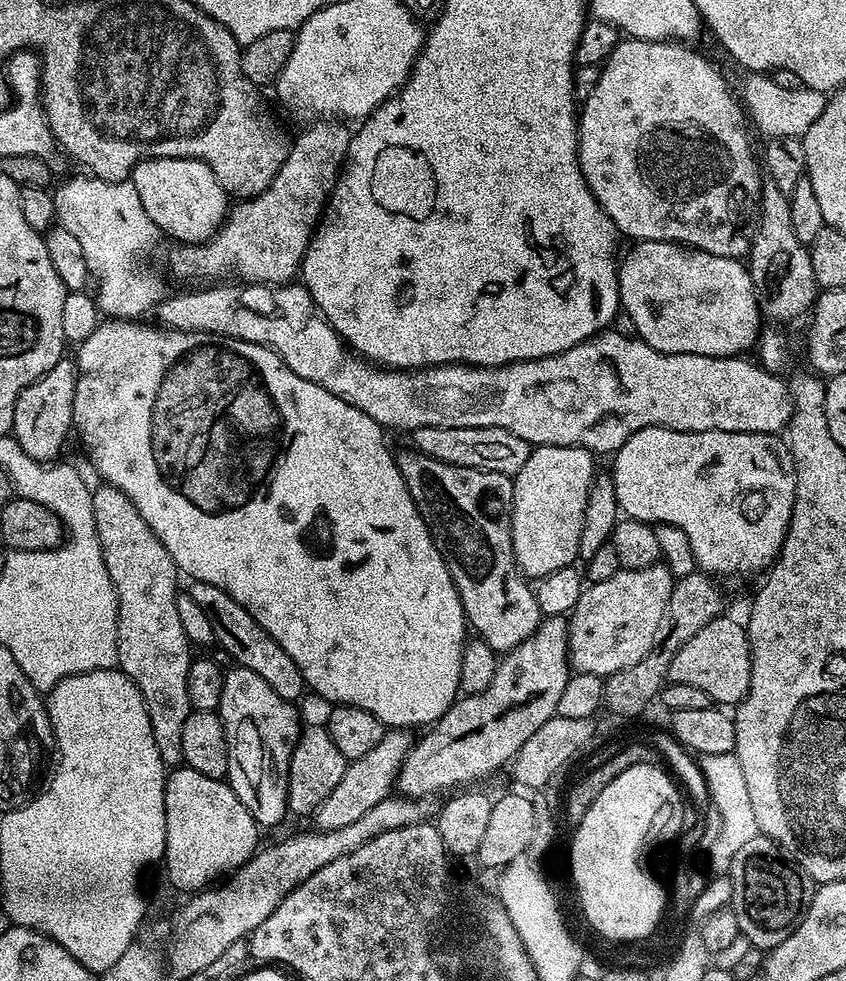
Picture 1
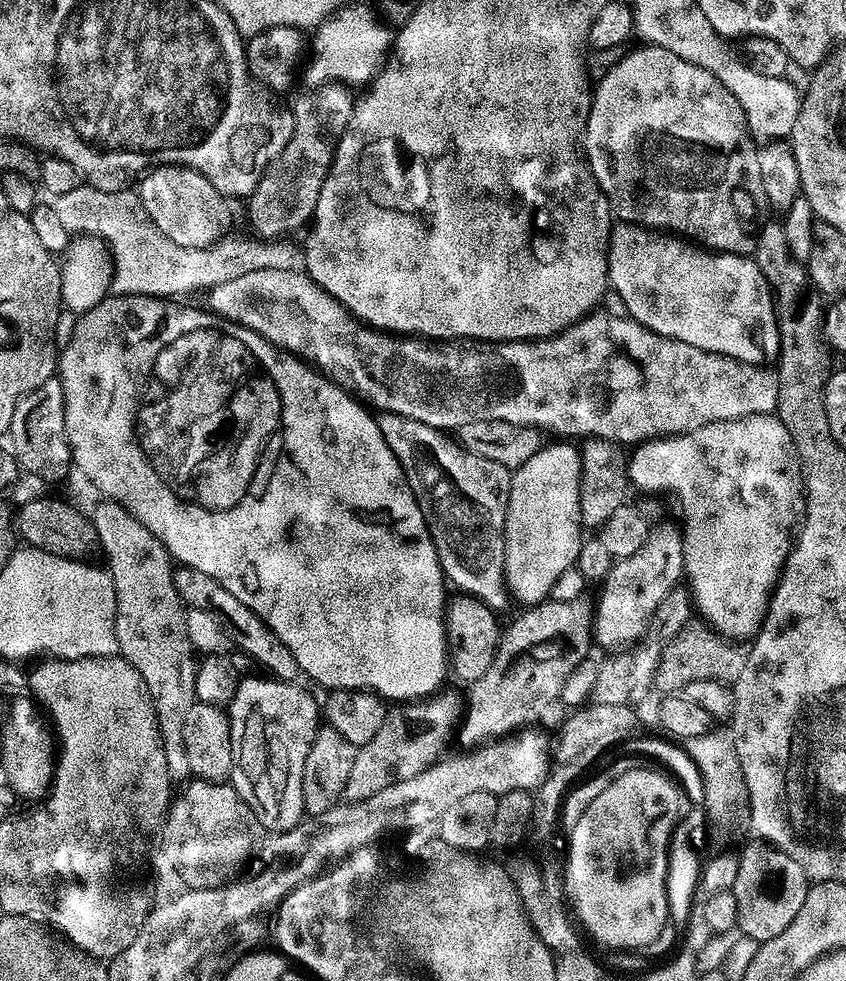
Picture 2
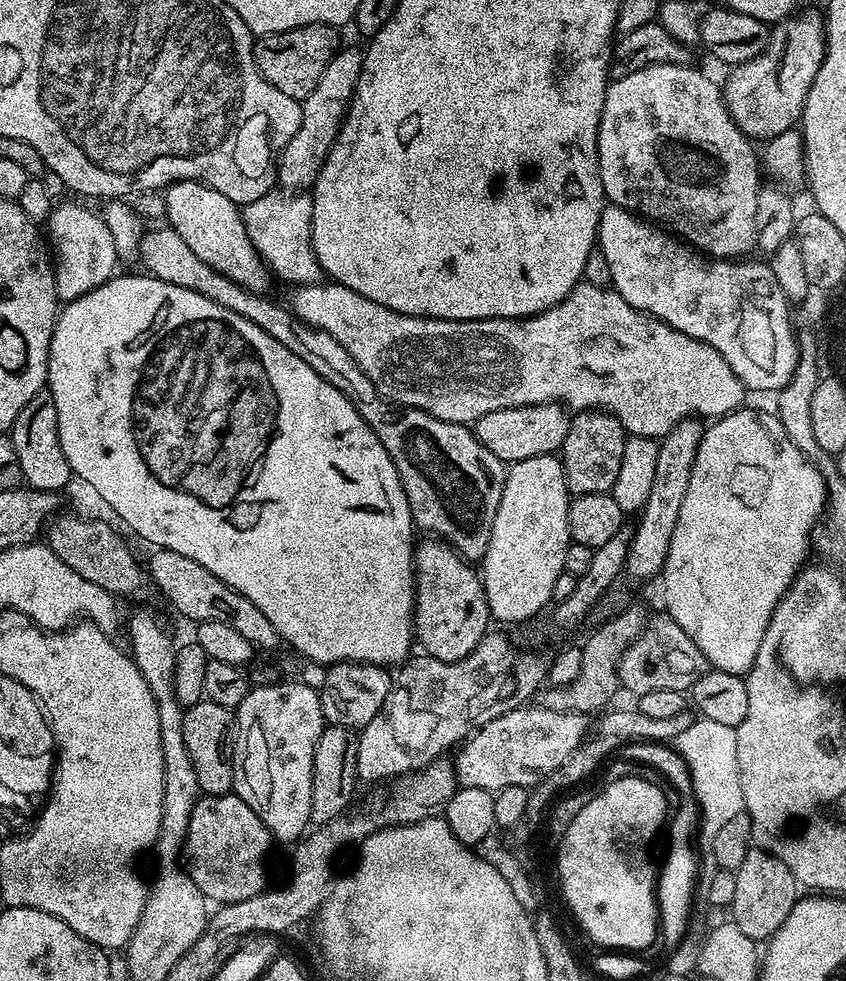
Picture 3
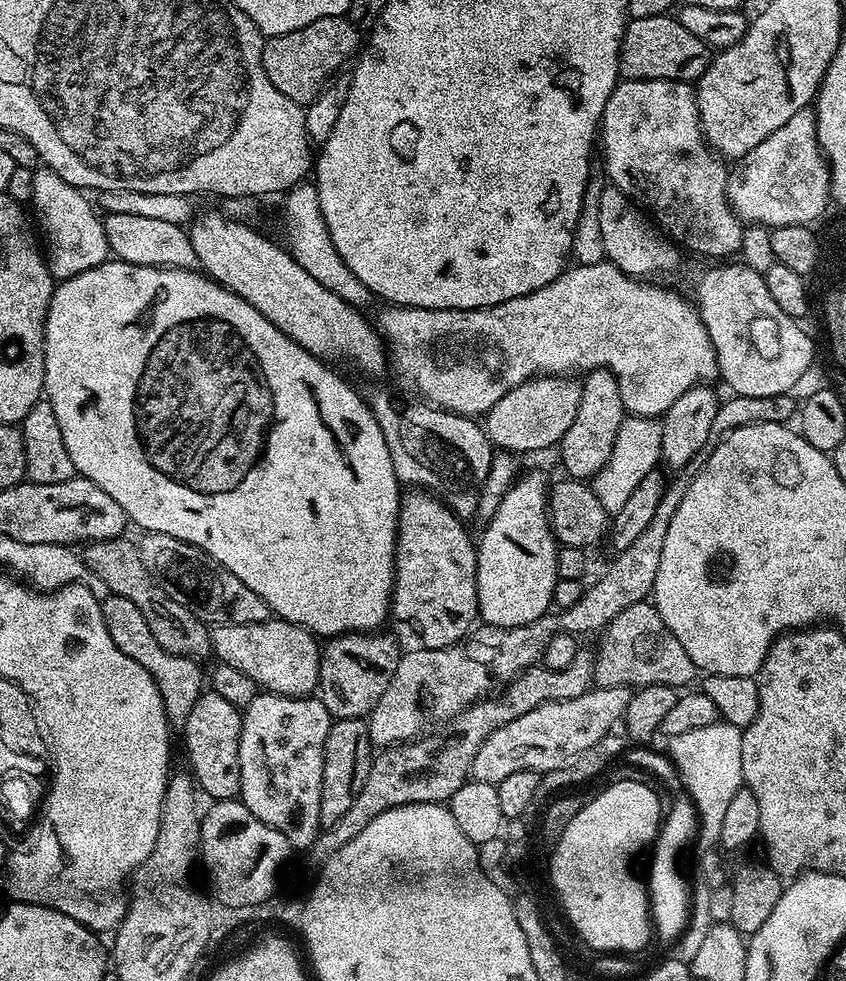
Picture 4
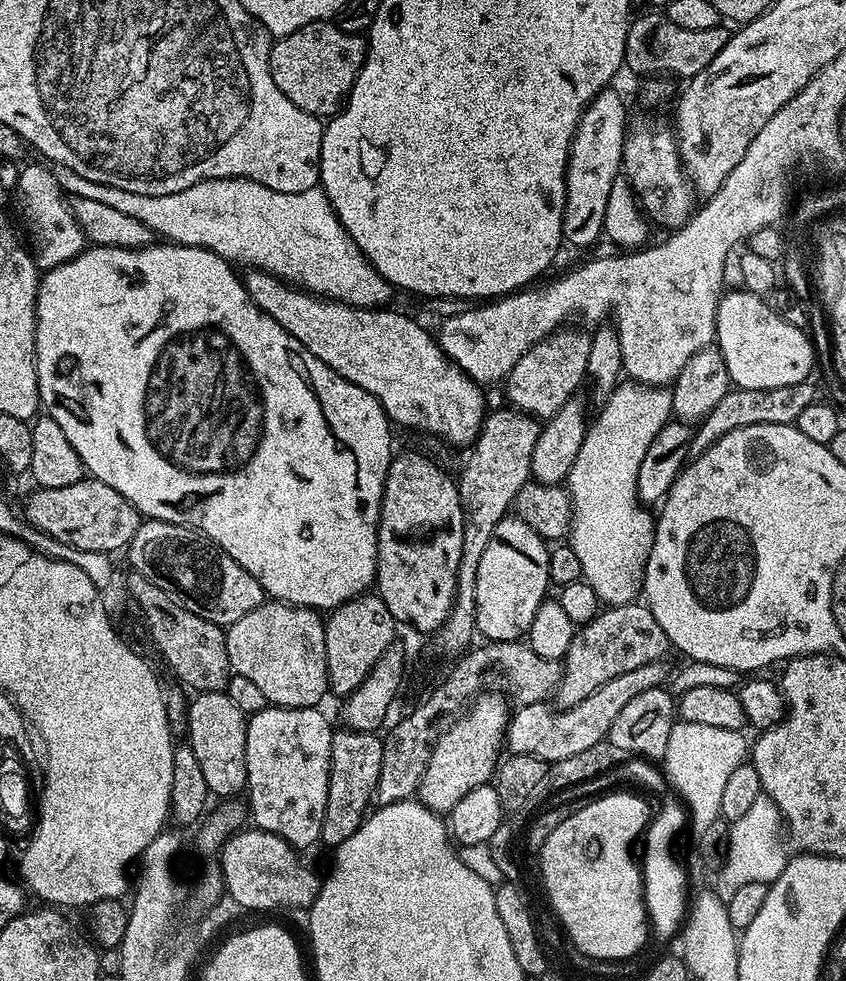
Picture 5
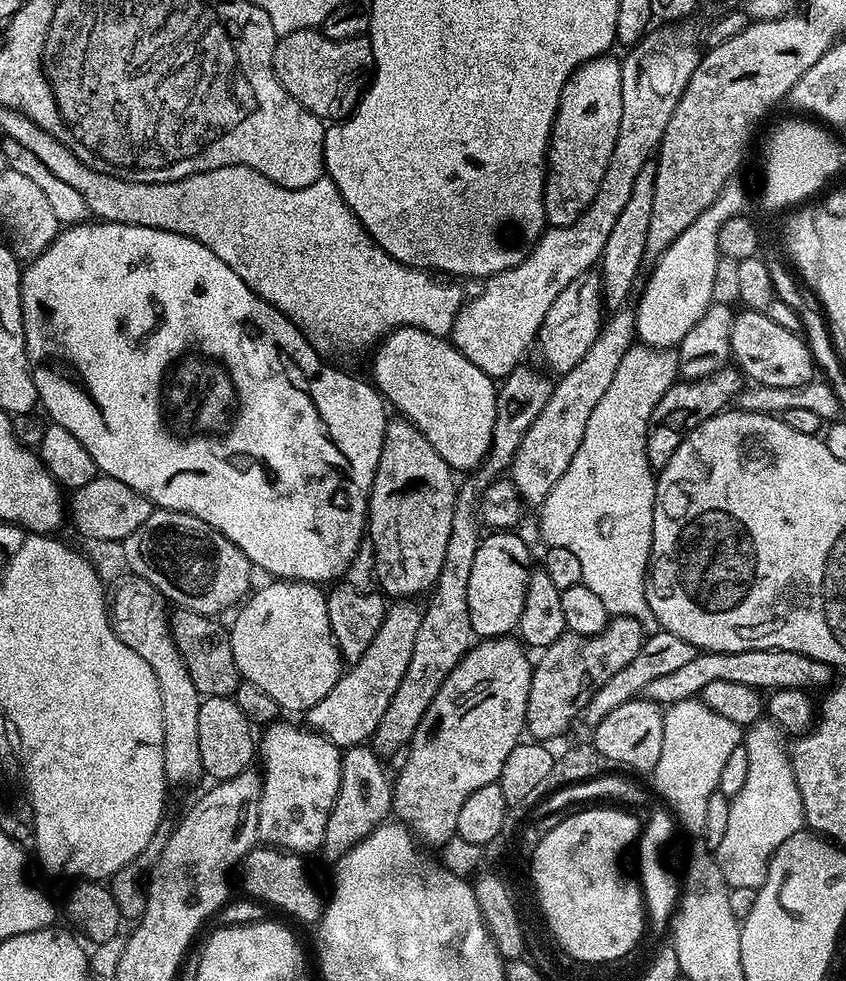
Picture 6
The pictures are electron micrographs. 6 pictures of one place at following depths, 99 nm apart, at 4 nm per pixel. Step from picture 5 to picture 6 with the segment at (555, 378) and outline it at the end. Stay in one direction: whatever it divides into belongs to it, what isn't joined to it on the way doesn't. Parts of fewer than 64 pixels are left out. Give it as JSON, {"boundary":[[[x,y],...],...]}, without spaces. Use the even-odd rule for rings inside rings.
{"boundary":[[[596,270],[574,278],[570,286],[566,286],[566,290],[562,290],[558,298],[554,298],[554,306],[546,310],[546,318],[542,322],[538,337],[538,349],[540,348],[540,356],[545,364],[543,367],[549,373],[569,372],[574,370],[574,366],[578,366],[578,362],[582,362],[586,350],[590,350],[590,346],[594,346],[598,338],[605,310],[602,277]]]}

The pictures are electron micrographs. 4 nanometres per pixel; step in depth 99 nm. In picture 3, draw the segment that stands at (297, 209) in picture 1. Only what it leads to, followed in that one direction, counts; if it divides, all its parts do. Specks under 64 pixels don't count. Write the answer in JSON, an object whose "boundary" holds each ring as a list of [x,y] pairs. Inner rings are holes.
{"boundary":[[[341,47],[330,58],[330,66],[322,70],[322,78],[318,78],[318,86],[302,101],[302,122],[290,138],[290,142],[280,153],[278,161],[278,180],[288,190],[308,190],[315,184],[326,158],[330,154],[336,135],[340,133],[340,125],[348,111],[354,90],[358,86],[358,78],[362,74],[364,53],[358,47]]]}

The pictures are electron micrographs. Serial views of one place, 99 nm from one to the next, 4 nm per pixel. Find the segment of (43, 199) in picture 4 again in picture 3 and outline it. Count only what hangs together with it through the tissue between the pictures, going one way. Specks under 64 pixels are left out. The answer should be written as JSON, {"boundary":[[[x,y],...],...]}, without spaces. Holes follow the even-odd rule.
{"boundary":[[[57,203],[52,213],[48,215],[46,227],[48,227],[50,252],[54,257],[56,294],[61,301],[76,300],[82,294],[112,279],[117,271],[118,253],[114,234],[99,211],[91,212],[80,204]]]}

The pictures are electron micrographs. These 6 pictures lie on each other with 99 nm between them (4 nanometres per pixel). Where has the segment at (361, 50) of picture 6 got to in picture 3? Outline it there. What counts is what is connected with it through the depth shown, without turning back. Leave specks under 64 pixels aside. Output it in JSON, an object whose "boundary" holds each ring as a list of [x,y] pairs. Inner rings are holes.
{"boundary":[[[307,24],[294,30],[259,37],[253,43],[252,53],[256,55],[256,65],[262,78],[278,86],[282,94],[304,101],[313,92],[314,86],[318,86],[322,70],[330,66],[330,58],[334,58],[334,54],[341,47],[342,41],[336,37],[336,32],[337,29],[330,24]]]}

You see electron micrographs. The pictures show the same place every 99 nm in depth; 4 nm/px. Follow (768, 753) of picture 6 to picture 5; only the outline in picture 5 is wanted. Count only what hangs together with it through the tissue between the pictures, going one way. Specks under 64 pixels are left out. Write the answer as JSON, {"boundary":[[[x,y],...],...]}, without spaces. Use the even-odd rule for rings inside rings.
{"boundary":[[[761,794],[746,814],[731,821],[727,834],[728,857],[724,859],[722,870],[715,873],[715,892],[727,902],[734,898],[735,892],[750,882],[773,884],[789,862],[789,857],[784,856],[783,850],[780,849],[780,836],[782,840],[782,817],[778,806]]]}

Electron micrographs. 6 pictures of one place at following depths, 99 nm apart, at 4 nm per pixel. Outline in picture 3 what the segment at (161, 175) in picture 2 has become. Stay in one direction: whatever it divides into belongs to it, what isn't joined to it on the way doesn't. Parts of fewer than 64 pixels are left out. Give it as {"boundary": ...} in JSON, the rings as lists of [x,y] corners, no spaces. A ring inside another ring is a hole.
{"boundary":[[[179,180],[168,185],[163,197],[167,223],[185,240],[186,246],[206,262],[206,266],[238,282],[247,292],[264,294],[269,291],[267,288],[274,281],[273,273],[250,242],[241,209],[230,202],[226,194],[218,194],[218,190],[207,188],[196,180]]]}

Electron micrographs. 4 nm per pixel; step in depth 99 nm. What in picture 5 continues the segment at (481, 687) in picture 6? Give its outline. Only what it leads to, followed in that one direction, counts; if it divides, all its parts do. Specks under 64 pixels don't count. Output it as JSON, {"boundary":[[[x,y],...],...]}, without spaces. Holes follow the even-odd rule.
{"boundary":[[[491,690],[477,695],[476,698],[472,709],[470,704],[467,710],[457,715],[461,716],[441,736],[439,733],[435,737],[430,762],[422,774],[418,789],[420,803],[425,804],[431,812],[451,812],[465,794],[474,790],[474,786],[489,783],[498,767],[498,761],[501,759],[500,748],[502,752],[506,744],[510,704],[501,693]]]}

